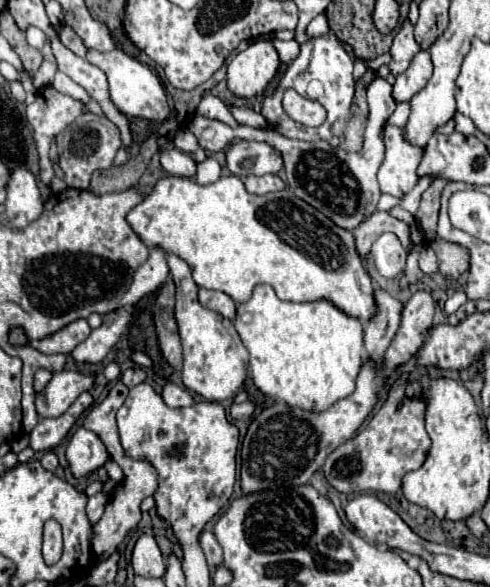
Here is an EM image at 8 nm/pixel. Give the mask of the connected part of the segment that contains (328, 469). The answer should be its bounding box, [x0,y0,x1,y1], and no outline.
[322,376,430,494]

